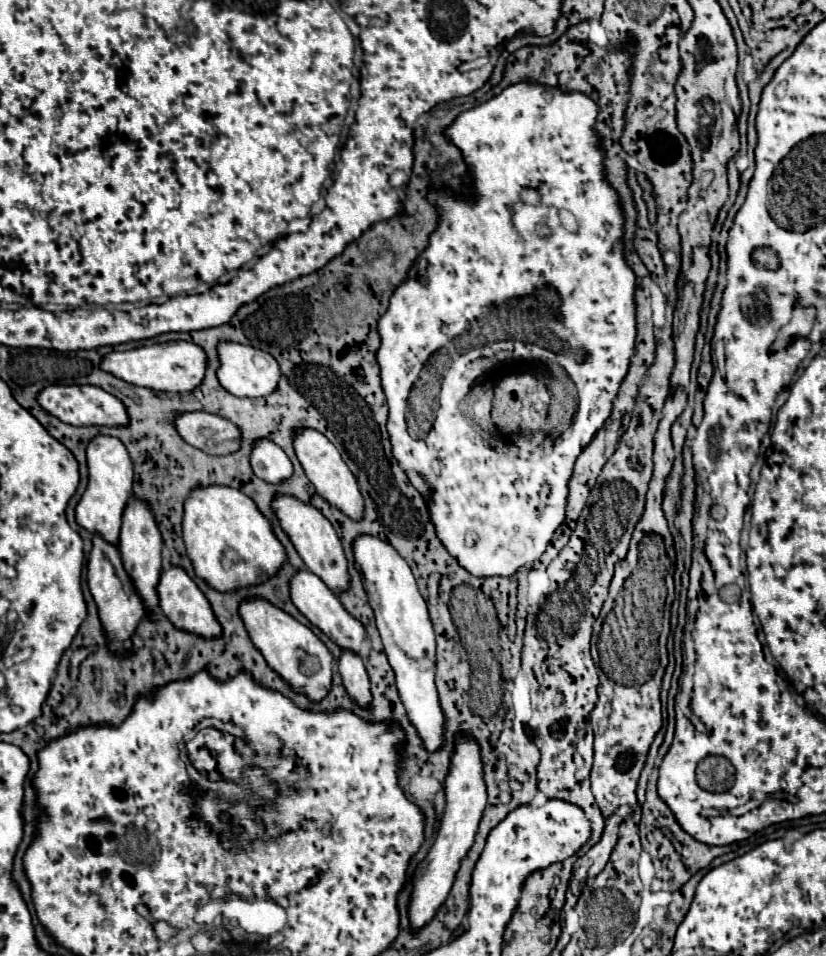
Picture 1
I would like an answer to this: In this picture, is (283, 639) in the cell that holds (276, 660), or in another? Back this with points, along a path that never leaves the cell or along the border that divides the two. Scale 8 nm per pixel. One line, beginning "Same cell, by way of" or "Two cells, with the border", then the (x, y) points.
Same cell, by way of (275, 649)

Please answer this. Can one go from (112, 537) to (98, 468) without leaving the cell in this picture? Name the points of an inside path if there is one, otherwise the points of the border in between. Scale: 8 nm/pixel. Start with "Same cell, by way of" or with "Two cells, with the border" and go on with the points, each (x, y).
Same cell, by way of (105, 503)

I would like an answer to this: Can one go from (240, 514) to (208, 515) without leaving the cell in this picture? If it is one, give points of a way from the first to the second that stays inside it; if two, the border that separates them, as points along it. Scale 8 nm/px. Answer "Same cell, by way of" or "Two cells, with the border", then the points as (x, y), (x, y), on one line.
Same cell, by way of (224, 511)

